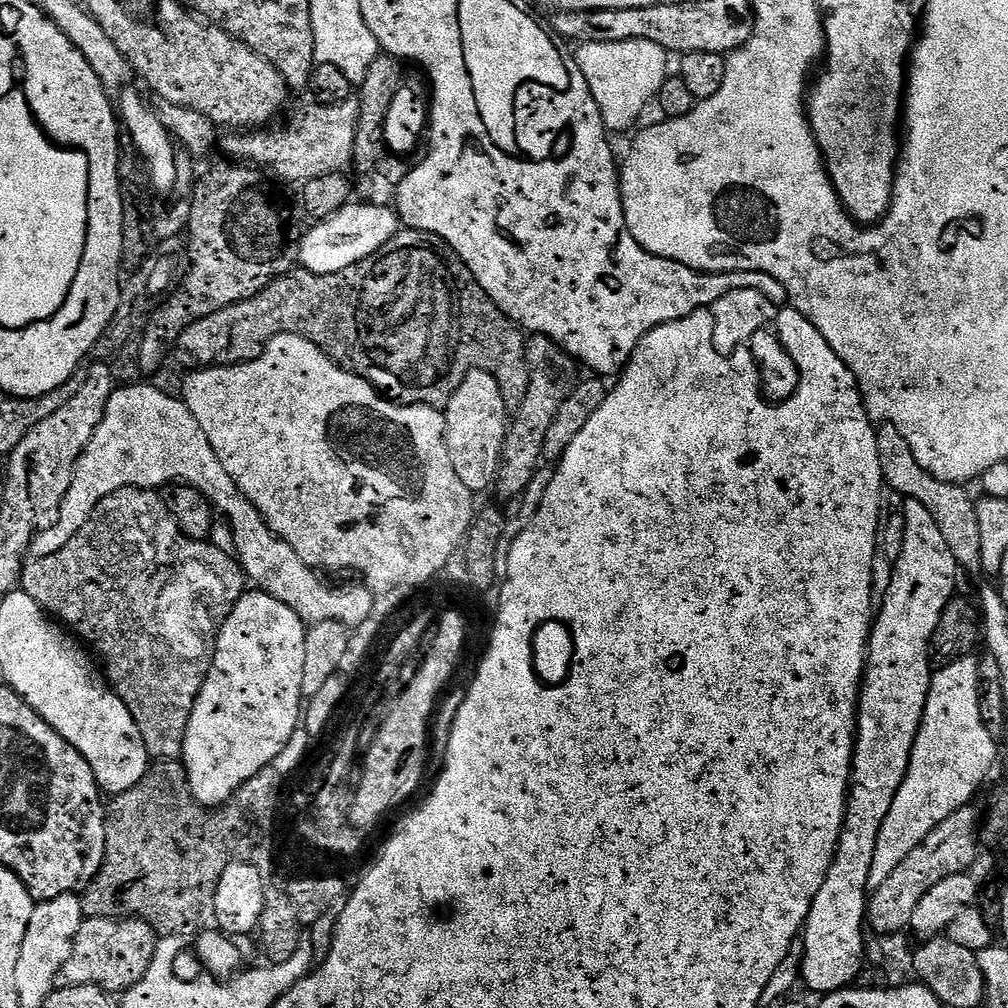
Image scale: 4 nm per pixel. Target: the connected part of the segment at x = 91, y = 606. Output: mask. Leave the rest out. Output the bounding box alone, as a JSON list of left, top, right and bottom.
[19,488,246,761]

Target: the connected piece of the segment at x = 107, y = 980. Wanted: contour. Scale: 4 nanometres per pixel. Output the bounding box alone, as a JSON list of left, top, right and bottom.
[59,918,158,994]

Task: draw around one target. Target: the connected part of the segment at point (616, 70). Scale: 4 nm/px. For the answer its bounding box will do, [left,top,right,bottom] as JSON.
[574,42,670,134]

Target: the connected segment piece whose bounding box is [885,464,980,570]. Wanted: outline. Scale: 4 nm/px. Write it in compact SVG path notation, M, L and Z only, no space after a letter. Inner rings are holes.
M910 464L907 470L892 469L885 476L885 483L891 491L893 488L898 495L902 496L901 498L920 502L930 512L961 569L980 568L980 535L976 505L973 497L970 498L964 493L967 491L961 485L942 482L916 464Z

